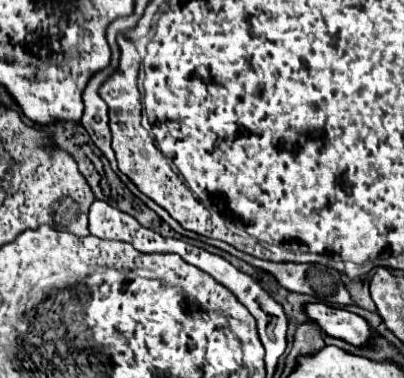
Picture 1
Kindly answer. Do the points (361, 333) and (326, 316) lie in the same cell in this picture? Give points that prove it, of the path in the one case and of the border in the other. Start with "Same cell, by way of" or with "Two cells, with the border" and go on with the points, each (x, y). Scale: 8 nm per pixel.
Same cell, by way of (362, 339), (339, 329)

